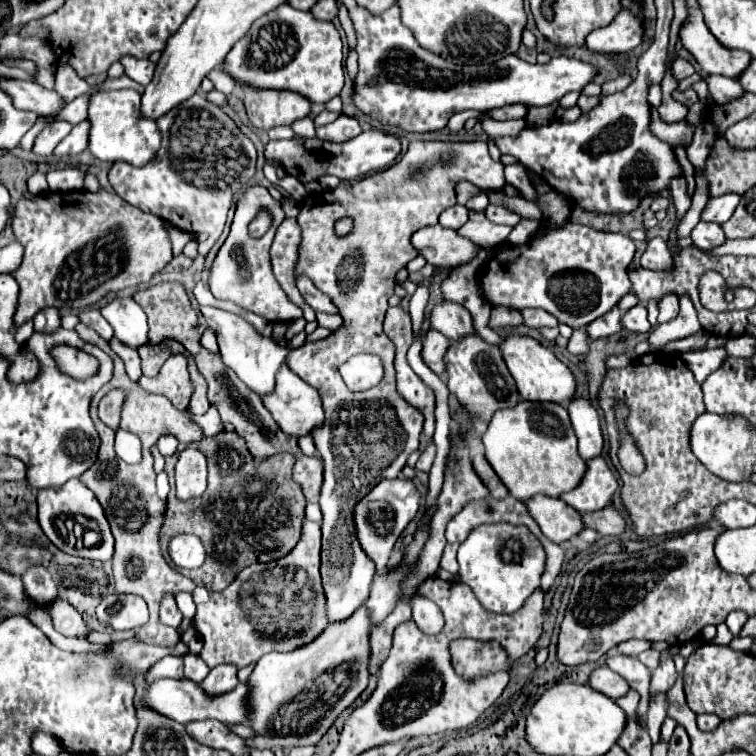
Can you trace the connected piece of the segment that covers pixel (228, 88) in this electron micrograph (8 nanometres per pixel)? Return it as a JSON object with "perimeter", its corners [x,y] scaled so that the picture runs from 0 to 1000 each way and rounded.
{"perimeter":[[[283,90],[274,102],[282,110],[284,118],[299,126],[307,124],[313,115],[312,107],[296,97],[292,90]]]}

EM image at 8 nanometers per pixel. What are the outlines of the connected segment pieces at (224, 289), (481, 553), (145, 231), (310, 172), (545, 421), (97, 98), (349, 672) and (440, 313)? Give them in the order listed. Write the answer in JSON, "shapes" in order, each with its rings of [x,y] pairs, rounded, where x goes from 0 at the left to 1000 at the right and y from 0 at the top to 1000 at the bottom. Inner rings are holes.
{"shapes":[[[[341,246],[325,249],[312,267],[312,283],[310,283],[310,291],[304,299],[304,310],[283,341],[280,354],[278,354],[278,368],[275,368],[278,386],[286,394],[304,397],[304,399],[315,402],[317,407],[352,421],[354,426],[384,426],[384,423],[392,423],[399,418],[399,410],[392,402],[386,402],[381,397],[381,392],[376,389],[376,384],[370,381],[368,370],[362,368],[360,352],[357,352],[354,331],[360,323],[362,307],[373,291],[376,291],[373,272],[368,265],[362,265],[357,259],[357,254],[352,249],[341,249]],[[347,278],[352,278],[360,286],[360,299],[354,302],[354,307],[347,315],[333,315],[328,307],[328,299]]],[[[672,690],[643,693],[627,698],[606,725],[608,765],[619,772],[643,807],[677,812],[693,802],[698,788],[714,778],[714,765],[722,751],[722,730],[717,717],[696,698]]],[[[138,251],[26,265],[16,278],[16,304],[32,325],[29,347],[16,362],[26,378],[19,434],[63,405],[79,413],[111,410],[148,386],[196,373],[228,344],[217,294]]],[[[500,172],[479,175],[476,180],[471,180],[463,188],[455,188],[455,190],[423,188],[418,183],[410,185],[402,180],[389,180],[384,185],[357,185],[349,198],[352,212],[368,212],[376,220],[378,230],[392,233],[397,241],[421,238],[423,233],[431,233],[431,230],[447,233],[450,238],[468,238],[474,233],[484,233],[484,230],[513,222],[524,212],[526,204],[529,204],[526,183],[500,175]]],[[[688,529],[683,540],[656,545],[638,585],[653,624],[688,664],[696,664],[709,653],[741,656],[754,651],[767,640],[775,624],[775,611],[765,601],[765,582],[751,545],[741,534],[698,534],[696,529]]],[[[180,119],[124,122],[116,135],[114,159],[119,161],[116,198],[130,212],[169,212],[172,217],[193,217],[206,204],[206,196],[212,196],[212,177],[206,175],[206,161],[185,153],[185,124]]],[[[476,802],[463,817],[450,823],[437,823],[434,831],[402,857],[392,862],[354,862],[336,881],[336,889],[328,897],[331,907],[331,931],[328,931],[328,955],[336,966],[333,976],[325,976],[331,992],[362,992],[389,987],[418,987],[442,952],[484,913],[489,897],[489,815],[487,804]]],[[[598,399],[579,402],[571,410],[569,429],[571,429],[571,434],[577,434],[587,444],[593,444],[595,450],[611,450],[622,442],[630,442],[622,413],[614,405],[598,402]]]]}

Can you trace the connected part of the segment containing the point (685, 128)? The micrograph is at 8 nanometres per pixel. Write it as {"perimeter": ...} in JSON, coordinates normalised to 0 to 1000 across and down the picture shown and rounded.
{"perimeter":[[[862,140],[860,172],[862,172],[862,177],[865,177],[868,183],[881,185],[884,190],[905,190],[905,193],[913,190],[915,177],[918,177],[918,169],[913,169],[905,159],[902,159],[902,161],[894,161],[894,164],[881,164],[881,161],[876,161],[865,140]]]}

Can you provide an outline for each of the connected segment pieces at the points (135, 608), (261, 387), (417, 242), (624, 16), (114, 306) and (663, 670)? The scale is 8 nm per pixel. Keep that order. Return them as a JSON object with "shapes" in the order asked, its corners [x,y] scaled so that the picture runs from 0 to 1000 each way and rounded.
{"shapes":[[[[148,786],[132,796],[127,817],[151,833],[180,833],[196,823],[196,804],[185,788]]],[[[265,405],[265,413],[270,415],[275,434],[288,447],[291,471],[294,471],[296,481],[302,481],[302,487],[307,487],[317,497],[317,503],[323,503],[323,508],[328,513],[333,513],[339,521],[360,519],[365,492],[373,484],[373,479],[378,476],[384,463],[378,458],[368,458],[360,447],[341,442],[331,426],[325,426],[320,418],[315,418],[310,413],[299,413],[299,410],[280,407],[280,405]]],[[[582,296],[550,304],[545,310],[542,320],[553,331],[553,336],[558,336],[563,341],[563,347],[569,347],[574,352],[601,354],[601,352],[622,344],[632,333],[630,323],[606,312],[603,304],[582,302]]],[[[820,13],[810,32],[788,37],[775,48],[775,61],[783,69],[833,69],[852,53],[852,29],[836,13]]],[[[151,394],[132,413],[146,426],[146,431],[151,434],[151,444],[161,455],[172,460],[185,460],[198,452],[193,426],[196,418],[175,394]]],[[[886,856],[878,858],[873,865],[873,876],[869,884],[862,889],[858,918],[869,915],[880,917],[893,903],[897,890],[888,870]]]]}

